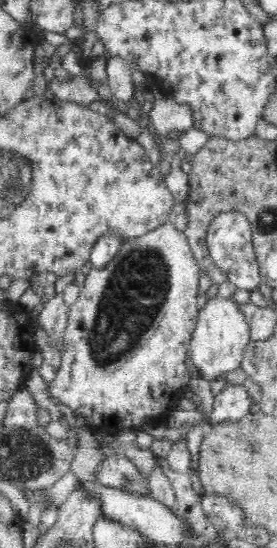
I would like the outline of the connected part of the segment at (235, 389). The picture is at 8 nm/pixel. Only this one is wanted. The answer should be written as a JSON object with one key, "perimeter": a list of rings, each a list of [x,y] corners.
{"perimeter":[[[227,383],[215,396],[209,420],[211,424],[216,424],[226,419],[238,419],[250,411],[252,404],[252,398],[244,384]]]}

